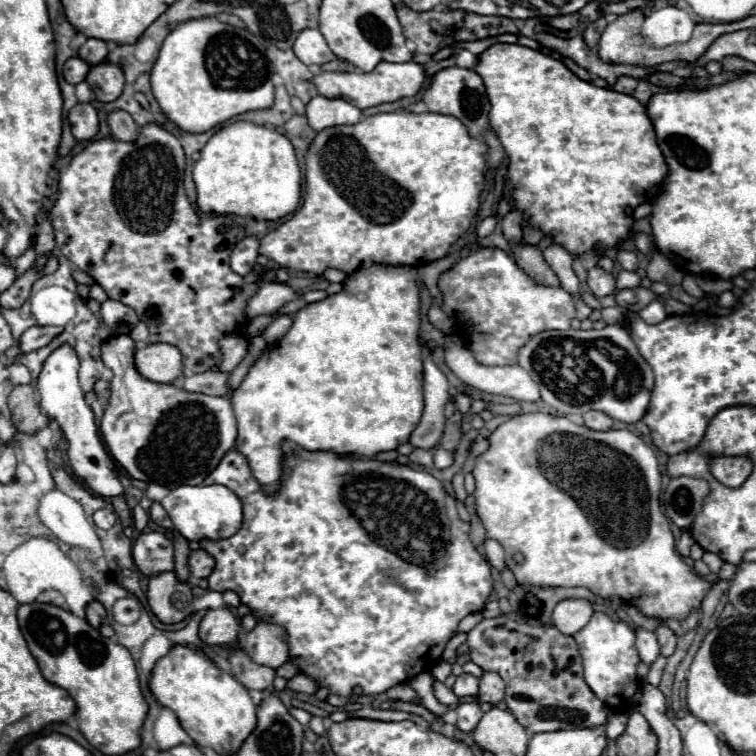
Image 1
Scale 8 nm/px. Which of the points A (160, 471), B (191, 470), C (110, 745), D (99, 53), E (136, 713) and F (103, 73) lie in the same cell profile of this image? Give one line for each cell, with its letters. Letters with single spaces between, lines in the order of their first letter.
A B
C E
D
F

